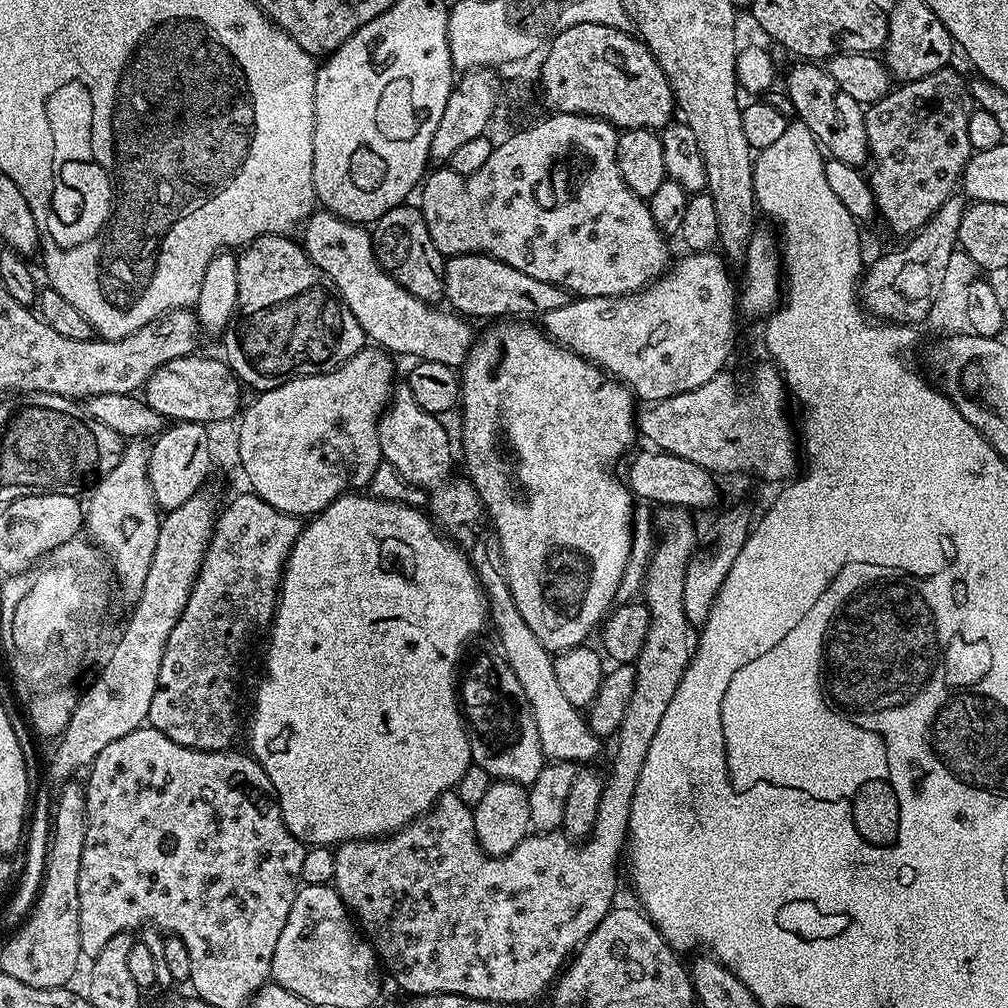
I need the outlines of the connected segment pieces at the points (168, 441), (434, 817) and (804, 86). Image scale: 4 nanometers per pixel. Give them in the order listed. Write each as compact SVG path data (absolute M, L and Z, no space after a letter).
M189 420L172 422L159 436L151 441L148 450L148 481L156 499L156 507L165 513L190 500L191 496L205 487L208 471L213 471L206 442L207 430L203 424Z
M661 507L654 516L654 528L658 533L655 548L652 549L652 561L648 563L648 571L644 574L644 586L642 589L642 603L649 610L649 629L646 630L645 642L638 654L634 667L636 670L636 685L634 695L630 698L630 706L626 706L626 718L622 718L622 726L617 730L614 743L616 743L616 757L612 760L612 773L607 773L604 789L602 790L602 802L598 802L598 818L594 822L594 830L588 835L588 839L579 842L569 840L559 831L529 834L525 840L518 842L514 850L505 856L488 856L481 850L476 841L474 830L473 809L462 800L455 791L444 792L436 800L435 806L430 811L423 812L417 820L410 821L405 828L399 828L390 836L381 836L374 840L348 840L345 844L335 849L336 857L332 860L332 878L336 892L341 896L342 902L348 908L358 925L359 931L366 937L376 952L376 959L390 975L396 979L398 987L404 994L413 996L425 996L426 994L462 994L466 998L494 1002L498 1006L504 1004L524 1004L532 1000L544 987L547 989L559 977L566 961L575 953L576 949L583 944L584 939L592 933L606 918L606 914L614 907L612 899L616 896L616 863L620 860L620 852L625 851L628 839L628 823L630 822L630 806L634 802L634 790L638 786L638 774L642 774L642 766L646 762L646 750L650 750L650 742L654 742L654 734L658 734L658 725L666 714L670 702L674 699L674 690L678 690L678 682L682 682L682 674L686 670L689 660L694 651L694 636L690 631L690 625L683 606L683 586L686 581L686 570L693 554L698 547L698 532L696 524L692 521L693 513L686 508Z
M796 62L788 72L782 84L783 91L787 92L792 103L793 113L806 122L814 138L820 143L821 149L831 159L846 162L850 166L860 168L869 163L870 153L868 139L866 138L865 109L834 78L830 78L827 67L816 62Z

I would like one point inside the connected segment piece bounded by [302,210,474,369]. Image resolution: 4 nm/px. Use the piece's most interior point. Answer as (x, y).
(391, 318)

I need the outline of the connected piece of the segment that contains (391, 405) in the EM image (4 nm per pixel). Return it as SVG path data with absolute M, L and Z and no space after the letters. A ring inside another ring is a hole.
M397 387L376 424L383 463L394 466L394 470L398 470L406 482L426 494L427 511L443 535L455 541L461 549L469 550L473 547L470 559L476 578L480 581L480 589L488 601L490 628L496 631L500 639L498 648L504 661L512 667L518 682L522 682L534 726L538 726L538 742L542 742L544 757L549 761L592 762L600 752L601 737L592 733L581 709L575 708L563 696L558 680L554 678L553 653L544 648L538 638L534 638L534 630L530 630L530 626L526 626L526 618L518 614L518 606L510 594L510 586L493 549L491 552L486 545L476 544L480 519L485 519L486 513L472 483L466 478L455 480L452 477L452 440L444 429L444 422L441 417L422 410L408 387Z

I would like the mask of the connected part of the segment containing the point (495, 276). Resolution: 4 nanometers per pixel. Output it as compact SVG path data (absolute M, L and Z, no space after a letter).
M478 254L447 257L444 266L444 294L447 303L452 303L451 307L461 317L481 316L488 321L493 318L528 318L531 312L543 314L558 310L558 306L566 306L570 299L567 288L559 288L550 282L538 282L538 278L530 278L530 274L514 270L514 266L506 266L506 262L498 258Z

